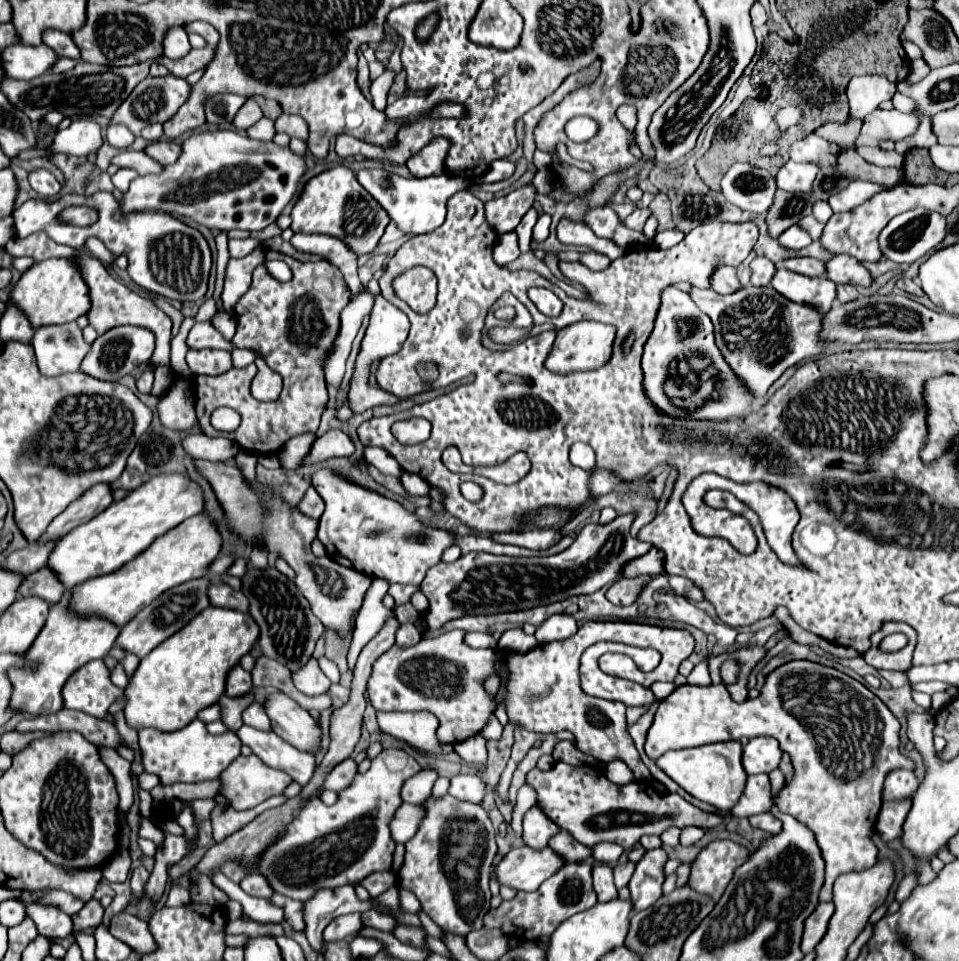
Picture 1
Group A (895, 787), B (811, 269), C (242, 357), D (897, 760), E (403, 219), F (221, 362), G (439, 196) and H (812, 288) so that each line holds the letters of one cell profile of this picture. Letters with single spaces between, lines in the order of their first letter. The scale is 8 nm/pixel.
A
B
C
D
E G
F
H

